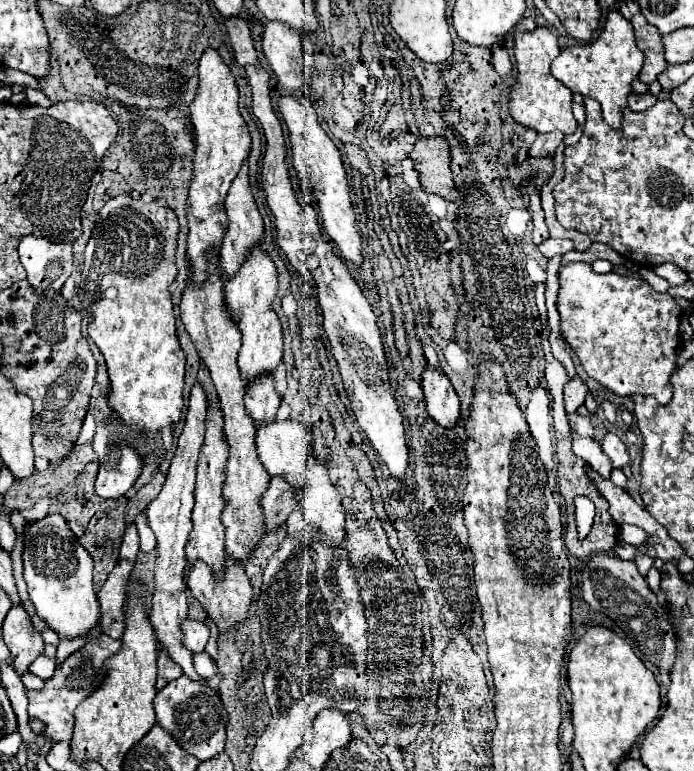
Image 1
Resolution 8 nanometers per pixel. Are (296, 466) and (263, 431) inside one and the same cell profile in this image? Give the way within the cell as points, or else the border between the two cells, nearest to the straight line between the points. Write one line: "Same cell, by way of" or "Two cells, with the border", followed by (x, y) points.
Same cell, by way of (283, 459)

